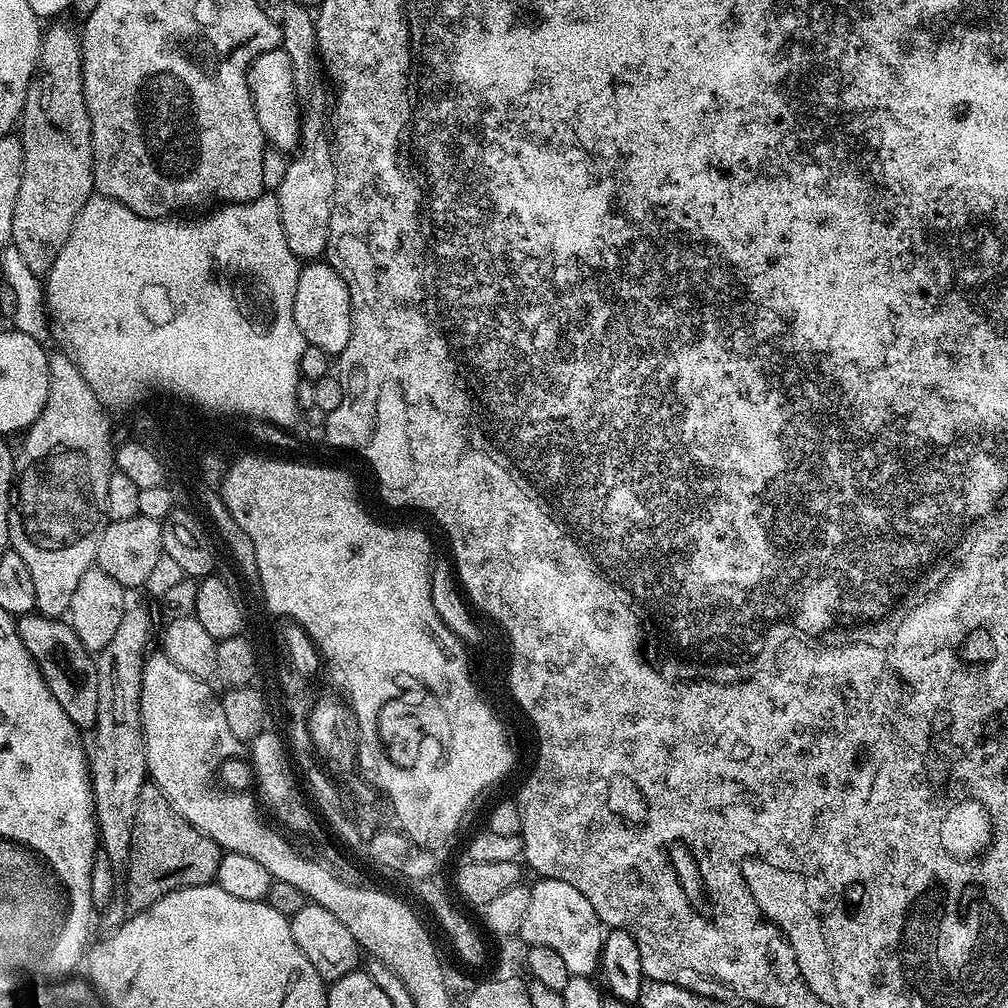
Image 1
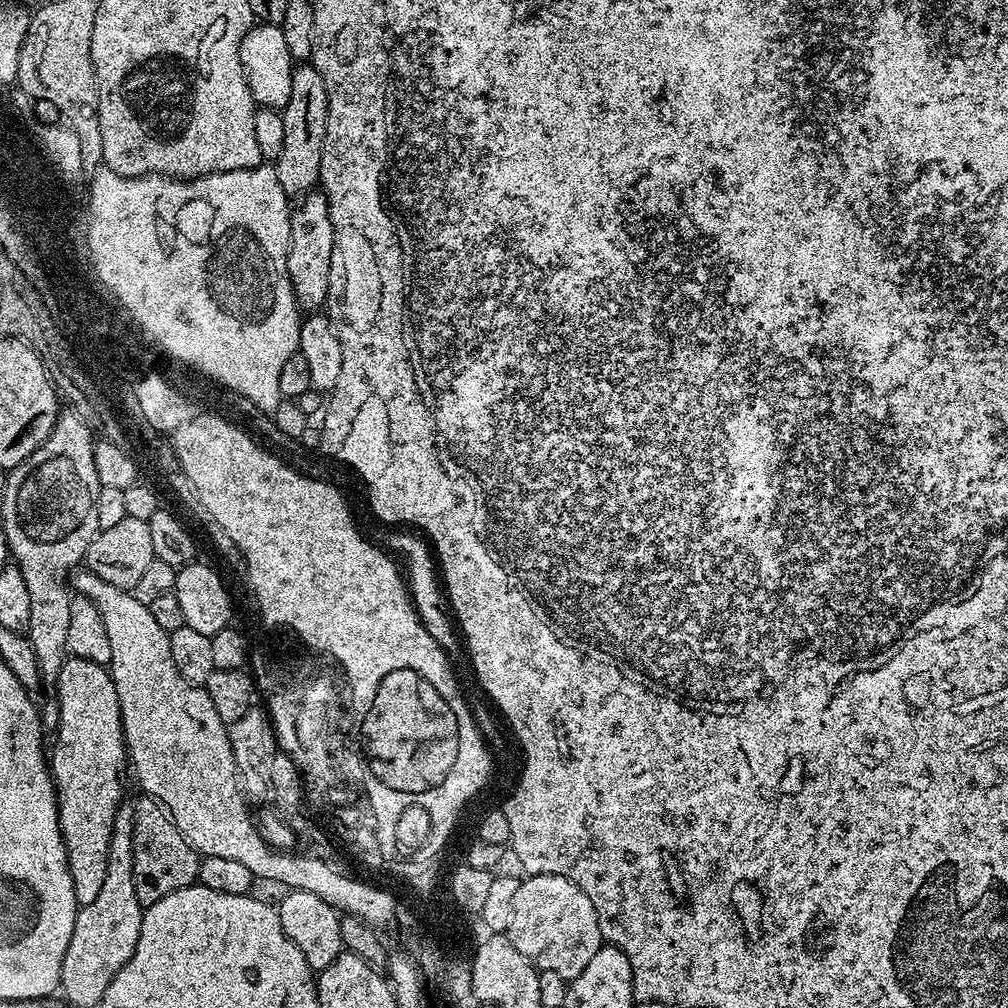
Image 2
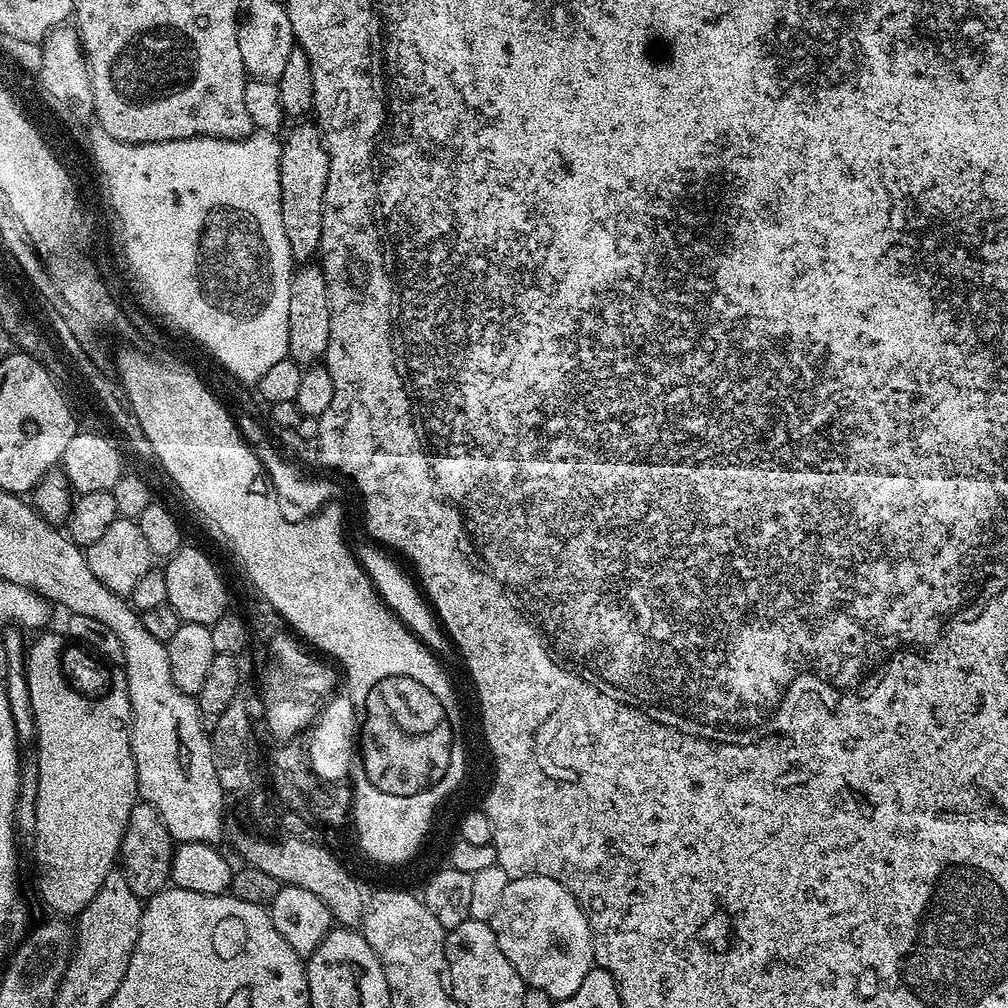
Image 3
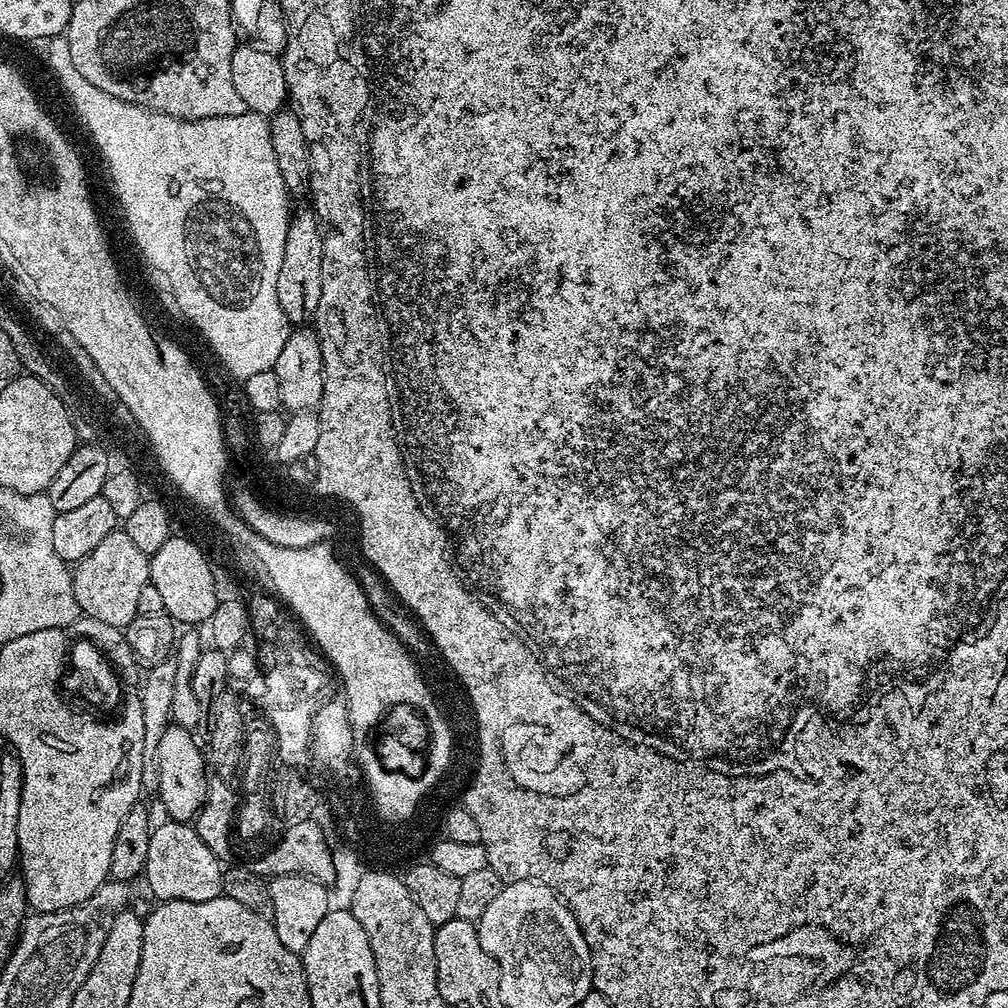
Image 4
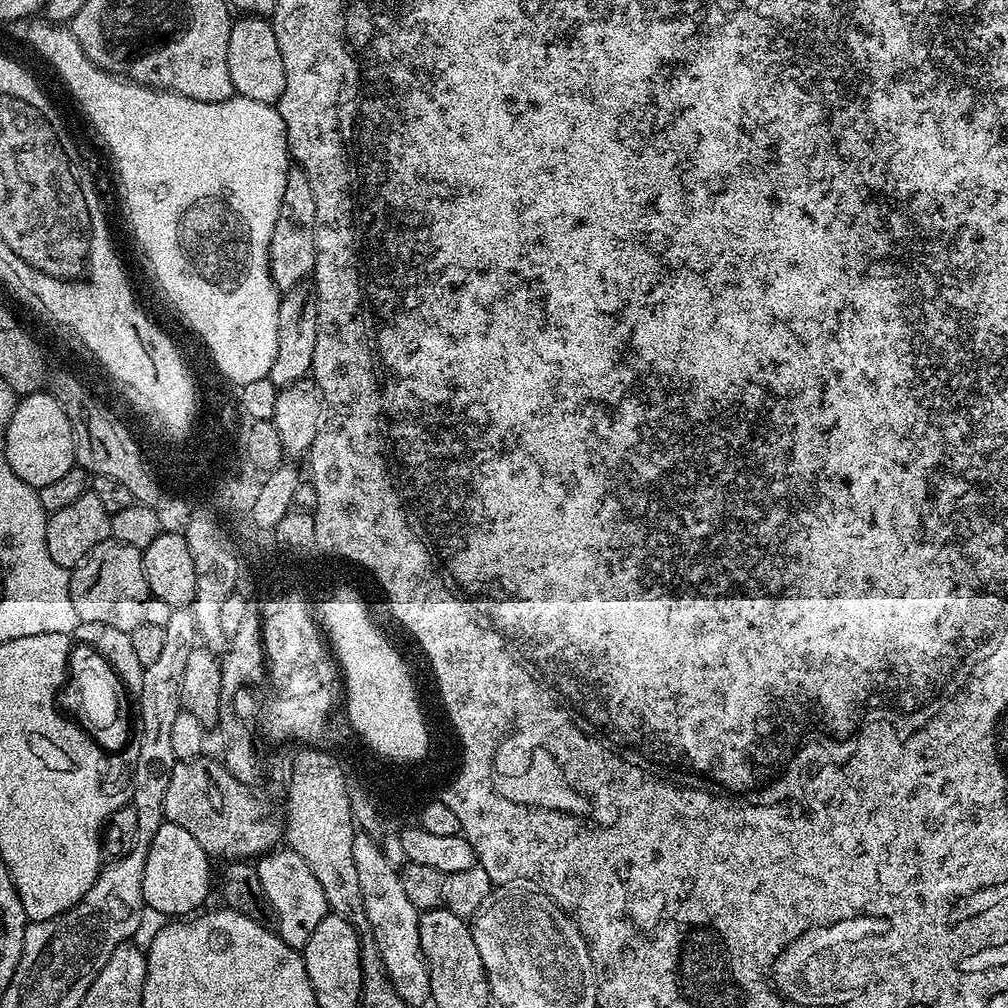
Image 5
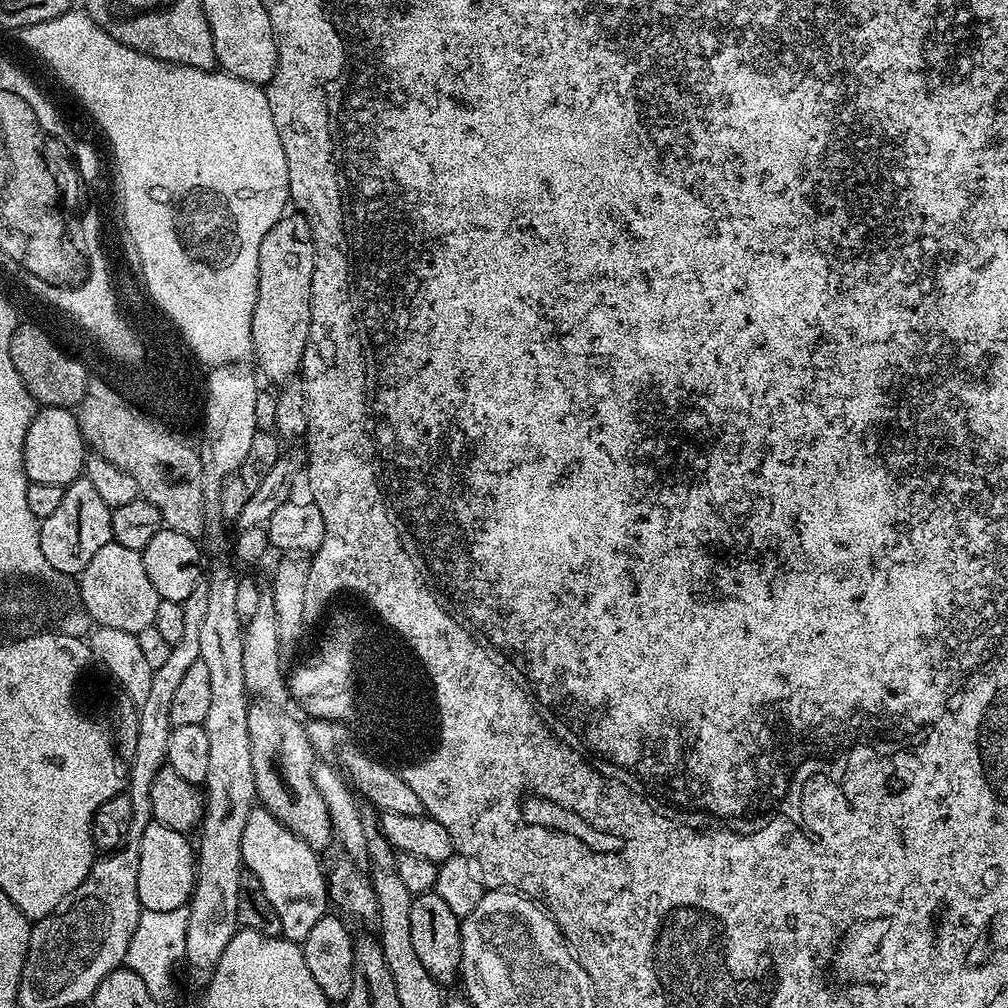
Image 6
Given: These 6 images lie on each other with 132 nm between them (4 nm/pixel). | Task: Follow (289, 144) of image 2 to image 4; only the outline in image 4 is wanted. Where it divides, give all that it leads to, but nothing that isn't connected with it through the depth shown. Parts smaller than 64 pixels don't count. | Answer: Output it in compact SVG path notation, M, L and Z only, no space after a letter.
M305 206L291 217L286 230L286 246L282 267L278 270L278 306L286 314L289 325L300 326L315 313L318 298L322 298L322 246L324 233L313 209Z

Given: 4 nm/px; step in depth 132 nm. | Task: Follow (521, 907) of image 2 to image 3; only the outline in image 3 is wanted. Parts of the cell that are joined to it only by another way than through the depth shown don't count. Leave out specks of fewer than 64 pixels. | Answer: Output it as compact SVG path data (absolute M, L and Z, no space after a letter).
M527 876L517 880L509 879L502 902L498 910L494 910L490 921L494 930L494 938L498 938L498 946L506 958L510 958L510 966L518 970L525 985L530 988L544 990L555 1002L570 998L578 986L582 986L582 978L594 967L592 959L592 932L588 928L588 920L584 916L580 903L554 878L545 876Z

